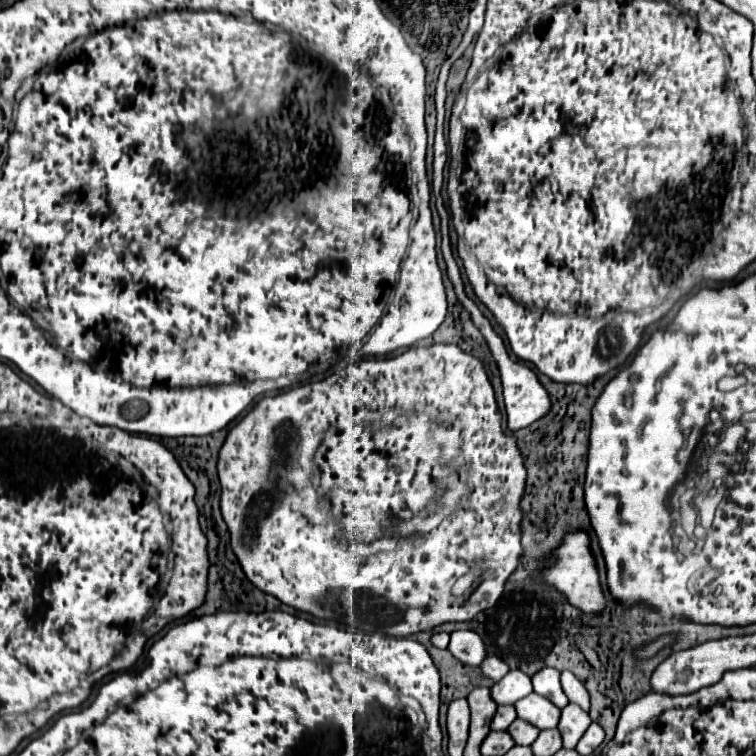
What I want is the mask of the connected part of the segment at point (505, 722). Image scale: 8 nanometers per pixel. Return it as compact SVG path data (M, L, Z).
M498 706L496 714L494 714L494 718L492 718L490 728L492 728L492 730L506 730L514 720L516 720L516 710L514 710L514 706Z

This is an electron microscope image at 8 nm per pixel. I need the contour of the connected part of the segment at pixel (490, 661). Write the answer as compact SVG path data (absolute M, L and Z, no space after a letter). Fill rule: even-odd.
M488 656L488 658L480 664L480 670L482 670L482 674L484 674L486 678L498 682L510 668L508 668L508 664L506 664L504 660L500 660L500 658L496 658L496 656Z

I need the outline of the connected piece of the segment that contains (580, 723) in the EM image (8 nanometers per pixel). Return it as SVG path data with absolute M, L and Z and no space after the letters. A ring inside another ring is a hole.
M568 704L562 708L560 714L560 722L558 722L558 730L562 734L562 746L564 748L574 748L578 744L578 740L582 738L582 734L586 732L586 728L590 726L590 716L588 712L584 712L580 706L576 704Z

